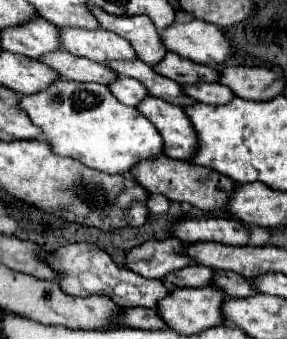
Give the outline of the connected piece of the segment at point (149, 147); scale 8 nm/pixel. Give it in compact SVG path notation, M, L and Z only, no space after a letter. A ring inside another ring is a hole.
M59 78L37 94L21 96L19 108L41 128L41 138L49 142L57 156L75 158L81 164L107 174L129 172L139 160L159 156L163 150L155 126L135 108L121 104L103 84Z

